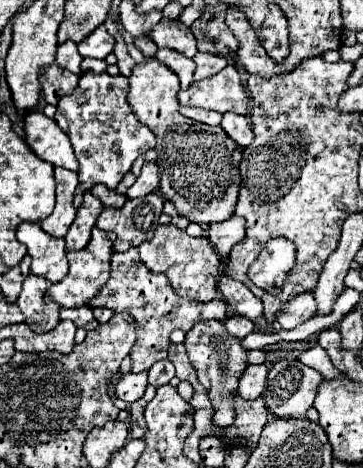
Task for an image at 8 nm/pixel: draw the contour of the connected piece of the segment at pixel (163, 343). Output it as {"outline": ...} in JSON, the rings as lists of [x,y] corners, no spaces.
{"outline":[[[132,247],[124,253],[114,253],[112,255],[112,275],[110,281],[106,283],[106,287],[102,287],[98,299],[90,301],[90,307],[110,307],[110,309],[122,309],[128,311],[134,321],[136,321],[136,329],[138,329],[138,337],[136,343],[130,351],[132,357],[132,371],[140,373],[140,371],[148,371],[152,367],[154,361],[166,359],[166,351],[170,345],[170,333],[174,329],[182,329],[182,331],[190,331],[194,323],[198,321],[224,321],[226,319],[226,303],[220,299],[212,299],[208,303],[200,303],[200,301],[192,301],[186,297],[180,297],[170,281],[166,279],[166,275],[162,273],[154,273],[148,271],[148,267],[142,263],[138,249]]]}

